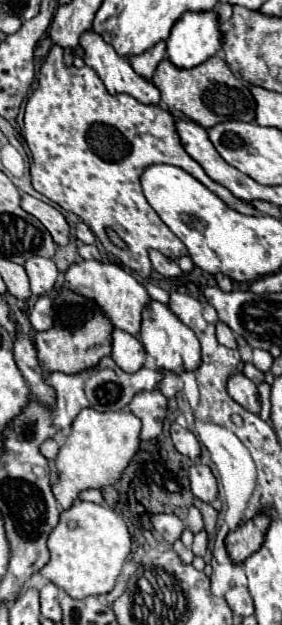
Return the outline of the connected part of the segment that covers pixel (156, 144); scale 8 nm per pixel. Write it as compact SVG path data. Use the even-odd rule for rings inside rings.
M52 45L50 53L42 59L40 73L38 73L38 87L30 95L26 103L26 113L24 113L24 139L32 151L32 185L38 193L46 195L50 201L60 205L64 211L70 211L78 215L90 229L92 233L100 239L106 251L116 255L126 267L136 271L142 279L148 279L152 273L152 263L148 257L150 249L158 249L170 259L178 259L182 255L188 255L186 245L168 229L168 225L158 217L158 213L148 205L142 187L140 187L140 175L144 173L146 167L154 163L166 163L184 169L190 173L194 179L198 179L202 185L206 185L212 193L216 193L230 209L242 213L242 215L260 215L250 203L236 199L228 189L212 181L204 169L184 151L180 145L174 117L160 109L158 105L144 105L136 101L134 97L126 93L116 93L110 95L102 83L102 79L96 75L96 71L88 65L84 67L74 67L64 63L64 51L60 45ZM106 227L114 229L118 237L126 243L124 249L116 247L108 235Z

